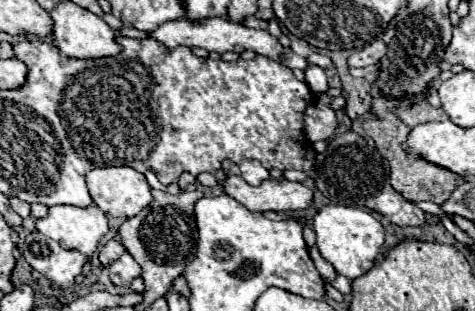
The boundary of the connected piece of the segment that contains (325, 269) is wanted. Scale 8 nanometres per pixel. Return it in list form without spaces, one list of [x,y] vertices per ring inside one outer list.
[[[310,248],[310,258],[314,260],[314,264],[316,264],[320,276],[322,276],[326,282],[332,282],[332,280],[338,276],[336,270],[334,270],[334,266],[332,266],[330,262],[326,262],[326,260],[320,256],[320,252],[318,252],[316,248]]]

